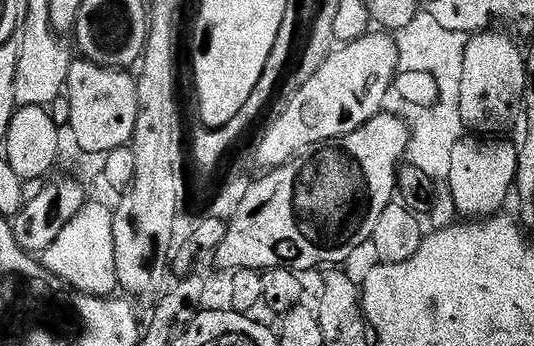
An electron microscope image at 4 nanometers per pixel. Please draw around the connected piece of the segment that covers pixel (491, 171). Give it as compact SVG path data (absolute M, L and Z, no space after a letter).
M475 134L465 135L454 146L451 167L446 179L446 189L453 195L454 206L464 218L487 218L495 216L511 197L518 170L518 148L508 138L481 138Z

